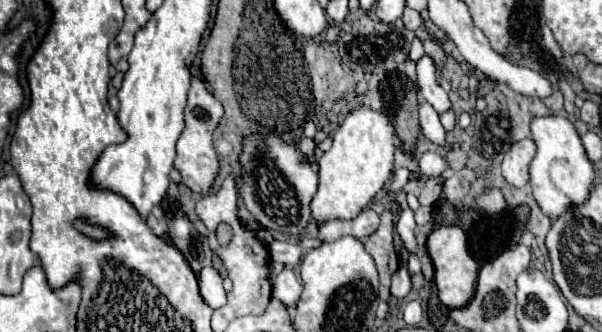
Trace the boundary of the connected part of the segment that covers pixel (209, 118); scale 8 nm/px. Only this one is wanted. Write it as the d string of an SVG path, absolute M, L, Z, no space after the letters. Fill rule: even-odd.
M192 77L192 87L188 91L188 105L184 109L186 127L178 139L178 145L176 145L178 157L174 161L174 167L180 171L182 183L196 193L208 193L218 171L220 171L218 157L216 157L216 151L212 145L212 135L214 135L214 129L216 129L222 113L224 113L224 109L220 105L220 101L208 91L204 81L198 77Z

